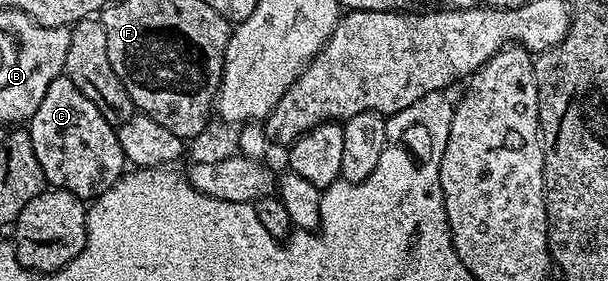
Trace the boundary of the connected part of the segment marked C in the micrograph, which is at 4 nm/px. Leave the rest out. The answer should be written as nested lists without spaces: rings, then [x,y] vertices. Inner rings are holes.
[[[61,74],[50,82],[46,98],[42,98],[38,110],[34,110],[31,120],[27,121],[26,131],[30,134],[30,142],[34,142],[34,155],[42,165],[45,181],[85,202],[91,202],[110,190],[126,171],[116,128],[106,122],[102,110],[98,110],[98,106],[94,106],[94,102],[90,102],[68,76]]]

